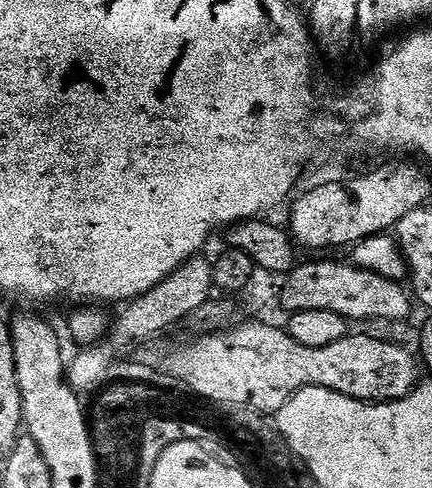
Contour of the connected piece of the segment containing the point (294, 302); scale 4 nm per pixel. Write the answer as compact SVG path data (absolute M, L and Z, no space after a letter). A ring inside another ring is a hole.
M346 261L306 264L303 262L286 275L282 305L291 313L308 309L328 309L328 313L340 313L340 317L348 321L383 319L394 323L409 319L412 295L401 282L378 276Z

